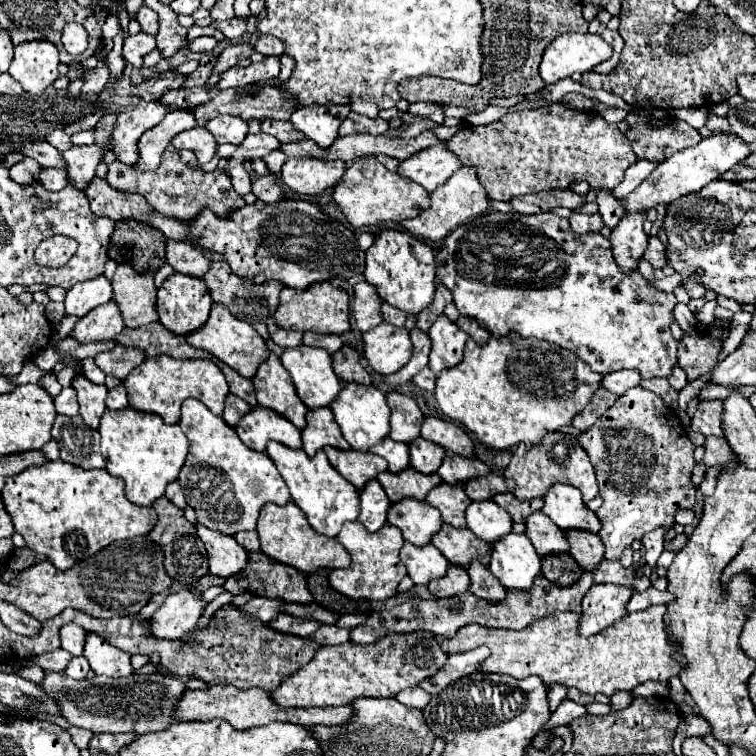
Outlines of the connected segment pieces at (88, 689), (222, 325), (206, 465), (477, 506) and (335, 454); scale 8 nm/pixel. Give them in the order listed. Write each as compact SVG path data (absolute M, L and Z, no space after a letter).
M134 671L128 677L104 677L94 675L92 679L70 679L64 673L46 673L40 681L42 691L52 697L58 711L74 727L88 729L92 733L136 733L144 735L150 731L162 731L172 725L172 709L186 691L180 679L170 679L158 673Z
M212 305L210 319L208 319L206 327L198 329L192 335L188 335L186 341L188 341L188 345L192 345L196 349L204 349L210 355L218 357L222 363L236 369L246 379L252 379L256 375L256 371L258 371L258 365L264 363L268 359L268 355L270 355L264 339L254 331L254 327L248 325L246 321L240 321L240 319L232 317L222 305Z
M196 399L184 401L180 427L188 437L190 449L178 481L200 525L224 535L252 531L264 503L286 505L290 501L288 487L280 481L280 473L276 473L276 465L268 461L268 455L248 449L236 431L222 417L210 413L204 403Z
M474 501L466 513L468 529L486 543L496 543L512 531L512 517L494 501Z
M324 449L330 465L348 479L358 491L364 489L364 485L372 479L376 479L378 473L386 471L388 463L372 453L360 453L354 449L340 451L340 449Z

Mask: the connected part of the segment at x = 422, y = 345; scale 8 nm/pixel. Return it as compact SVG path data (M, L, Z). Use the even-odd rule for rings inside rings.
M412 329L410 331L410 339L412 339L412 345L414 345L412 347L412 359L400 371L396 371L394 375L386 377L386 381L392 383L392 385L402 385L402 383L412 381L412 377L416 373L420 373L428 365L428 353L430 353L428 335L422 333L420 329Z

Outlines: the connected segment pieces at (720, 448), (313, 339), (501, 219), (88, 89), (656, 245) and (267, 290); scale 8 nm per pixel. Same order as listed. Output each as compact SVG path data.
M708 437L704 449L706 449L706 455L704 455L706 467L720 467L720 473L726 473L730 467L734 467L734 465L730 465L732 449L724 441L724 437Z
M304 333L304 345L310 347L322 347L328 353L336 353L340 351L340 347L344 345L342 339L338 335L316 335L316 333Z
M484 213L480 217L476 217L474 221L468 221L464 225L460 225L458 229L454 229L446 239L442 249L436 253L436 281L444 287L450 289L452 297L454 297L454 305L460 311L460 315L476 319L480 327L484 327L490 335L494 337L504 337L508 333L518 333L522 337L538 337L544 339L548 343L556 343L564 349L574 351L584 363L588 363L592 367L592 371L596 373L612 373L618 369L636 369L640 371L640 375L644 375L644 379L652 379L652 377L670 377L674 365L676 365L676 349L678 343L670 333L670 323L672 323L672 309L676 305L676 297L674 293L662 293L656 291L646 279L642 279L640 273L620 273L614 255L612 255L612 245L610 241L602 235L602 233L588 233L588 237L580 237L578 233L572 233L568 219L560 219L554 213L538 213L536 217L516 217L516 213Z
M98 65L96 69L92 71L86 71L84 73L84 85L82 85L82 95L88 95L88 93L98 93L106 87L106 83L110 81L110 71L106 65Z
M650 237L648 249L644 253L644 259L654 267L654 269L664 269L666 267L666 255L664 255L664 243L658 237Z
M264 285L264 297L266 297L266 303L268 303L268 311L274 313L276 311L276 305L278 305L278 293L280 293L282 285Z

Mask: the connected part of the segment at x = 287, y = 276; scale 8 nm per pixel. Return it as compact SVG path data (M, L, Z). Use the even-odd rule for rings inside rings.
M94 179L84 191L90 199L94 215L110 217L114 221L136 219L158 231L172 241L192 243L200 249L222 253L232 273L246 277L254 283L280 281L284 287L304 291L316 281L330 281L332 277L352 277L364 271L364 251L360 251L354 231L344 223L330 221L318 205L308 201L282 199L274 205L256 201L230 213L228 217L216 217L210 209L202 209L192 221L180 221L164 217L144 197L130 193L116 193L104 179Z

